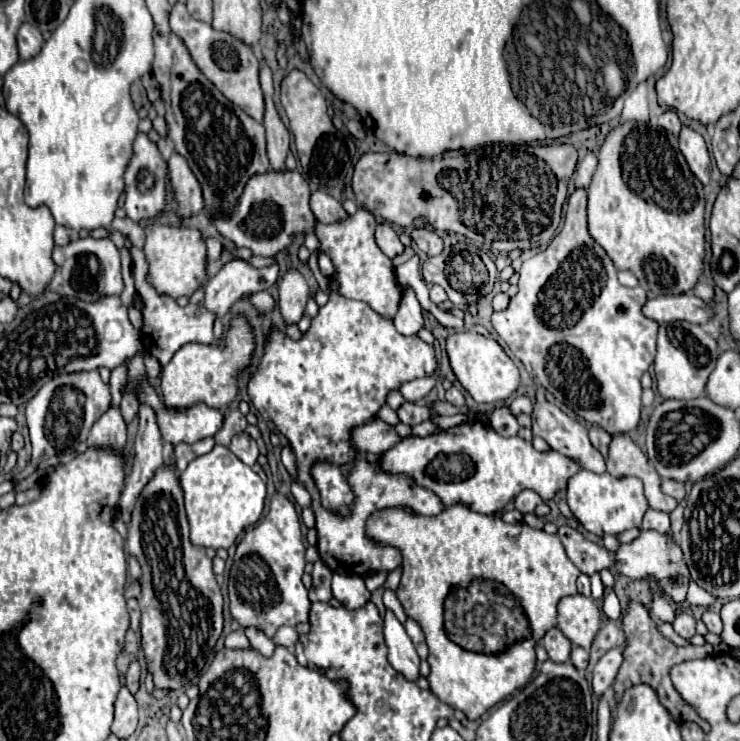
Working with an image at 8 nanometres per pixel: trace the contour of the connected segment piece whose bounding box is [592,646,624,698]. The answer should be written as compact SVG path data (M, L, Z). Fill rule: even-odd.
M624 646L614 648L614 650L606 652L606 654L598 660L598 664L596 664L596 668L594 668L594 676L592 676L592 690L594 690L594 694L596 694L598 698L602 698L602 694L604 694L604 692L610 688L610 684L614 682L614 678L616 678L616 674L618 674L618 668L620 668L620 664L622 664L622 650L624 650Z

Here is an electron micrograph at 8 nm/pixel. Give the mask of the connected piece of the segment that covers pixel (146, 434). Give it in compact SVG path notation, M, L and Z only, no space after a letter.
M142 406L138 412L138 418L140 418L140 428L138 428L138 436L132 448L134 452L132 468L130 468L130 474L126 476L126 482L120 492L120 500L118 500L120 518L126 524L128 524L132 506L136 498L140 496L140 490L144 488L144 482L148 482L154 470L164 464L162 462L162 438L160 438L154 410L150 406Z

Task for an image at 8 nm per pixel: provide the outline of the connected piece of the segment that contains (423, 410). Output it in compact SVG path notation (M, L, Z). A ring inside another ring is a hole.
M404 402L398 410L396 410L400 422L408 424L408 426L416 426L424 420L428 420L432 416L432 410L428 410L428 406L418 406L412 402Z

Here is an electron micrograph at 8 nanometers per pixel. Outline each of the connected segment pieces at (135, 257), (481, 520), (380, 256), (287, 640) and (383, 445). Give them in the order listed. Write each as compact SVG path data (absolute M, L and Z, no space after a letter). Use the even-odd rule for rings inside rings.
M136 246L130 248L130 256L132 256L132 272L134 272L134 280L136 280L136 292L142 298L142 316L144 316L144 326L140 330L142 334L142 344L146 348L148 354L152 354L154 358L158 358L158 362L162 366L166 366L170 362L170 358L174 356L174 352L178 348L182 348L188 342L200 342L200 344L212 344L214 342L214 334L212 334L212 324L214 324L214 314L208 314L208 310L204 310L202 304L194 306L188 304L184 308L180 308L172 298L168 296L160 296L156 294L156 290L152 290L152 286L148 286L146 282L146 258L144 252Z
M450 506L444 508L438 516L424 518L420 514L410 514L404 508L388 508L374 512L366 522L366 536L374 540L380 546L394 546L402 554L402 580L396 590L396 596L406 612L408 618L416 620L426 636L426 644L430 648L427 662L432 664L428 682L430 690L442 700L448 702L452 708L462 710L468 720L478 720L486 714L488 708L502 702L506 696L510 696L514 690L526 686L534 674L536 668L536 652L534 644L556 626L556 604L564 596L576 594L576 578L580 576L580 570L572 564L572 560L566 556L564 546L558 536L546 534L544 530L534 530L528 524L506 524L498 516L486 516L480 512L470 510L468 506ZM474 580L494 580L504 584L516 602L520 604L522 612L526 614L530 622L530 640L516 640L512 646L504 648L500 654L478 654L462 650L456 642L452 642L446 636L444 630L444 600L450 594L450 588L462 586L468 588Z
M360 208L354 216L342 222L316 224L314 232L320 240L320 250L326 252L334 262L336 268L334 280L338 284L338 292L344 298L354 298L370 304L384 318L394 318L402 298L402 290L396 282L390 258L374 242L374 230L376 230L374 216L368 210Z
M282 626L282 628L276 632L276 636L274 636L272 640L274 640L276 646L290 648L290 646L296 644L296 638L298 638L298 634L296 634L296 630L294 630L292 626Z
M372 418L360 426L354 426L350 430L350 440L352 446L356 450L360 450L362 454L370 454L370 456L380 456L384 454L384 450L388 450L388 446L394 446L400 436L394 432L394 428L378 418Z

